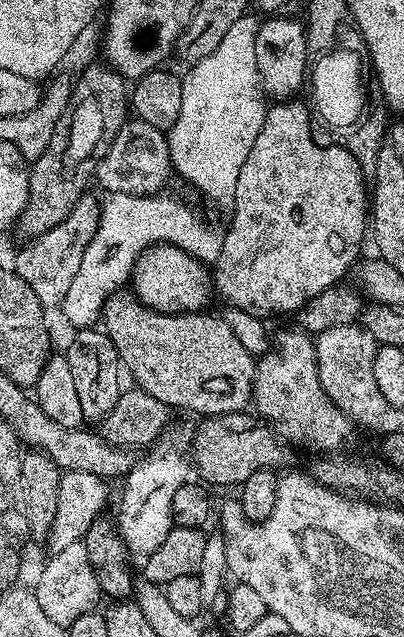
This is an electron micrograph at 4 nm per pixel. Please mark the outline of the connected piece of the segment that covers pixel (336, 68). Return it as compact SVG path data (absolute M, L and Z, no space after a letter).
M341 49L319 55L309 64L308 87L309 83L308 107L312 112L315 136L323 144L348 149L348 153L356 157L363 172L374 172L380 145L386 136L388 118L386 119L387 112L385 110L382 112L378 108L377 101L370 99L361 57L354 51L341 51Z

